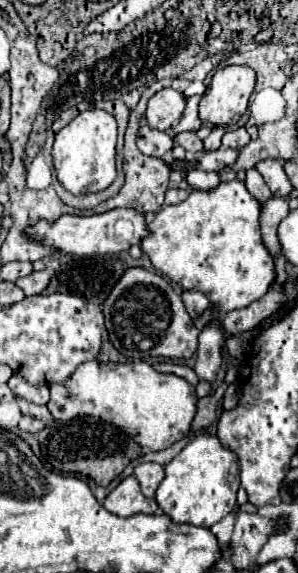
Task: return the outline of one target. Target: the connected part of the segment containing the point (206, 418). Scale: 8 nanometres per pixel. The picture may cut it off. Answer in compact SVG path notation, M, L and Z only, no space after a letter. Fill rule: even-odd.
M223 382L220 387L216 388L212 396L208 395L205 398L199 398L199 402L197 402L197 414L195 414L191 432L199 432L199 430L203 430L203 428L207 428L209 424L215 422L218 402L223 398L227 388L228 384Z

